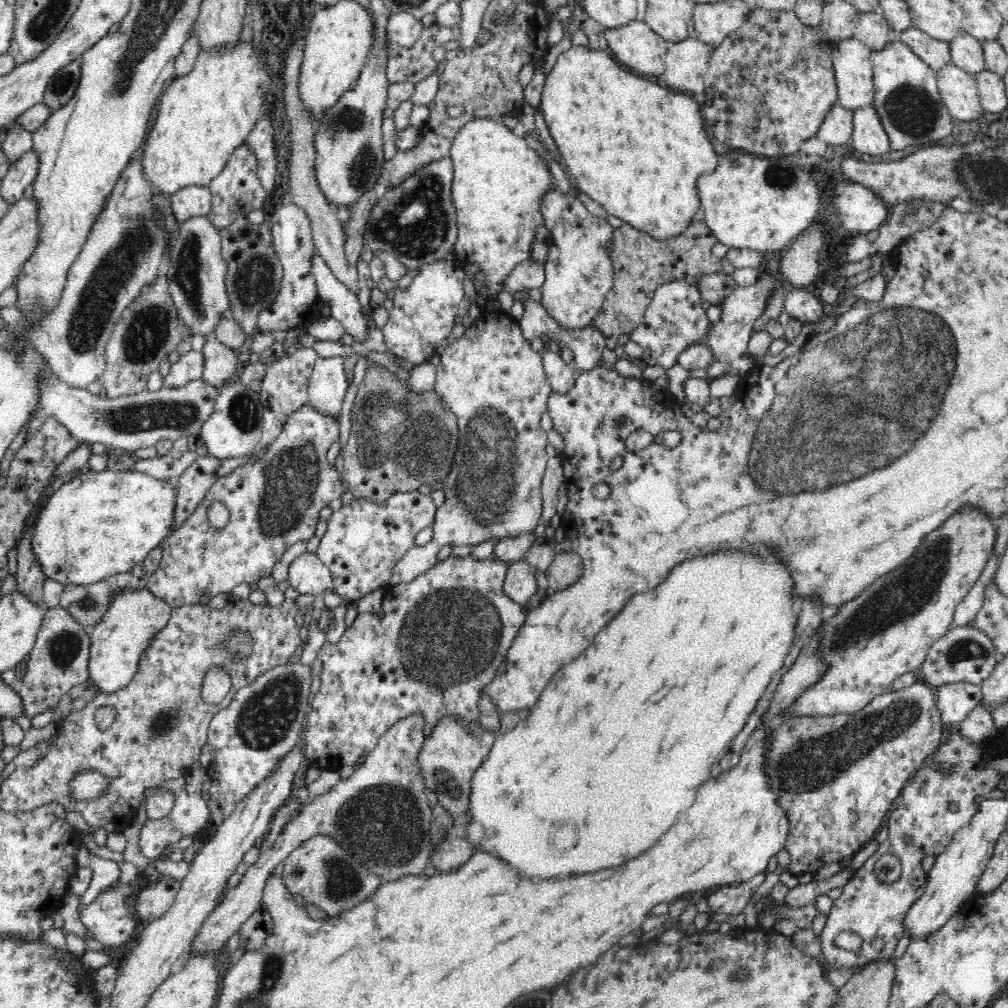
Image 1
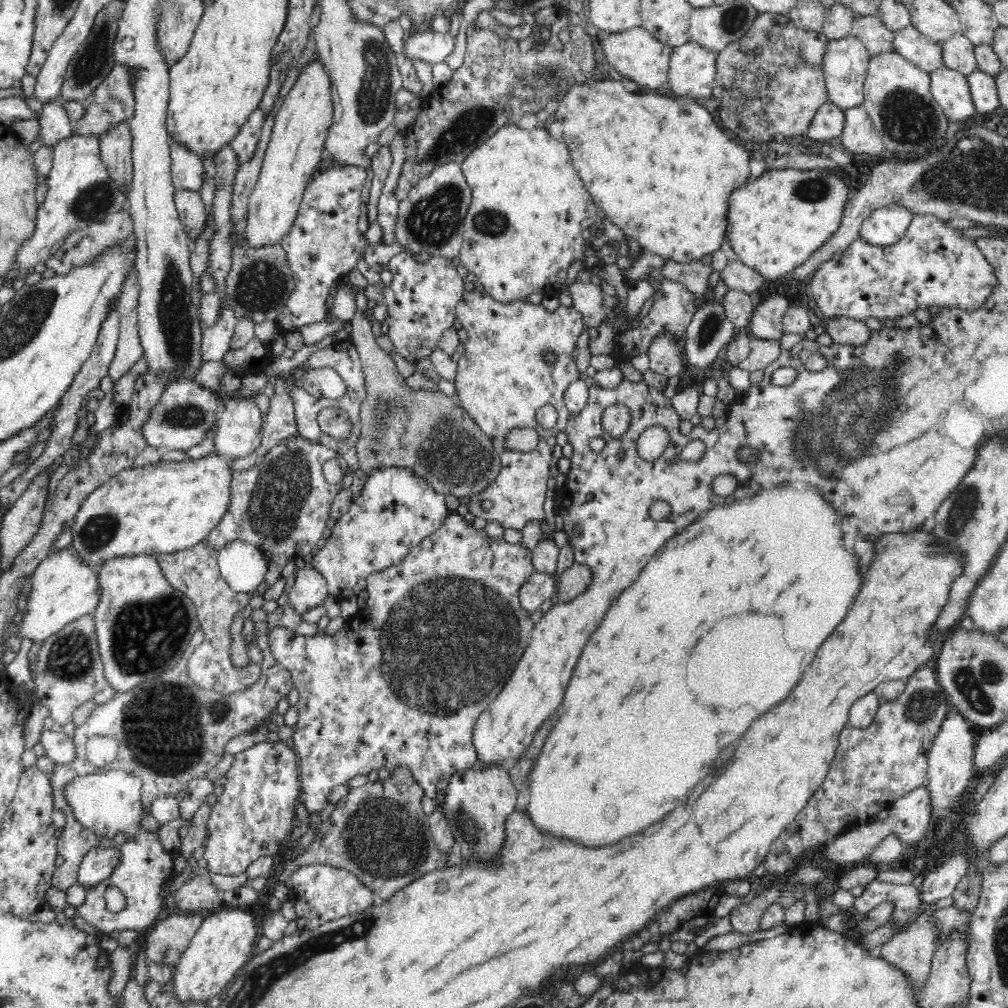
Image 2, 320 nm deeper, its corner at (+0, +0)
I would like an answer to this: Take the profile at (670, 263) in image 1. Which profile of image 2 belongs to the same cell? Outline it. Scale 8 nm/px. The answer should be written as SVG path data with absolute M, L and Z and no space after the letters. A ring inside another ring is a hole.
M706 254L704 258L689 263L665 259L664 266L660 268L660 274L666 280L683 284L687 292L693 296L693 300L705 303L708 280L712 274L711 257L711 254Z

